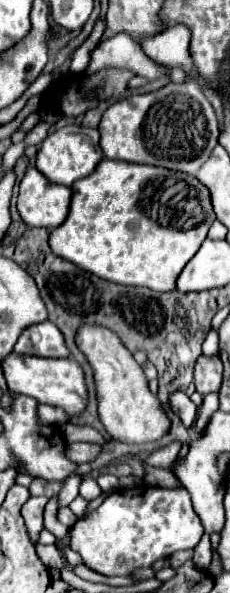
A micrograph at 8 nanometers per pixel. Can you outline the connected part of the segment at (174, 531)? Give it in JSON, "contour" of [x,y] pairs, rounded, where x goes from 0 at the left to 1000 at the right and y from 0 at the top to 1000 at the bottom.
{"contour":[[[670,820],[539,823],[478,833],[417,860],[304,890],[304,924],[365,941],[365,951],[461,971],[557,971],[583,958],[661,954],[687,941],[774,927],[835,927],[887,890],[800,823],[713,826]]]}

